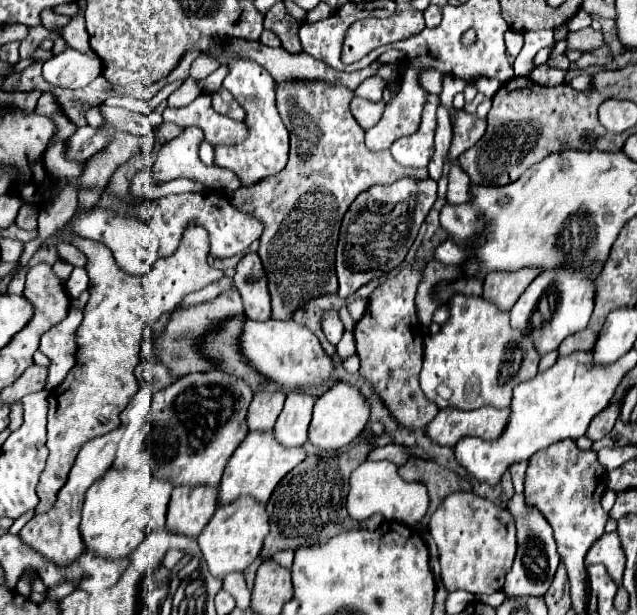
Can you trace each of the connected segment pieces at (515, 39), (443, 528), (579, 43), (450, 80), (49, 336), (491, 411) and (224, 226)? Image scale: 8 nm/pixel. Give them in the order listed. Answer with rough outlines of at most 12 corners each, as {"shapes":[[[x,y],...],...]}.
{"shapes":[[[509,28],[507,54],[515,58],[523,46],[523,32]],[[449,494],[429,532],[449,592],[493,594],[511,570],[509,510]],[[591,27],[567,34],[567,48],[593,52],[605,40]],[[445,75],[441,104],[449,112],[453,122],[455,108],[452,104],[455,94],[463,92],[466,81]],[[81,310],[41,336],[39,350],[51,358],[47,388],[63,382],[75,364],[75,330]],[[509,408],[439,410],[427,434],[441,446],[465,436],[495,440]],[[219,194],[151,201],[149,226],[161,256],[199,222],[211,256],[235,256],[259,240],[263,224]]]}

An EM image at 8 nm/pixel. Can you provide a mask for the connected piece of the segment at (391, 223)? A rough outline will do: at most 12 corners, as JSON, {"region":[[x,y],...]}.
{"region":[[437,182],[371,186],[337,244],[339,296],[397,270]]}

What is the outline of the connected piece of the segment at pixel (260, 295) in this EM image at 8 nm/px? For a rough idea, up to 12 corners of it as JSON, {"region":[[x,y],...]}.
{"region":[[259,254],[239,260],[233,282],[247,318],[271,318]]}

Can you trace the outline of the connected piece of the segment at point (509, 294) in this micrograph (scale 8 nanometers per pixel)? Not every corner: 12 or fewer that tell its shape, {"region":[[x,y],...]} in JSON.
{"region":[[539,268],[491,272],[483,298],[511,310]]}

